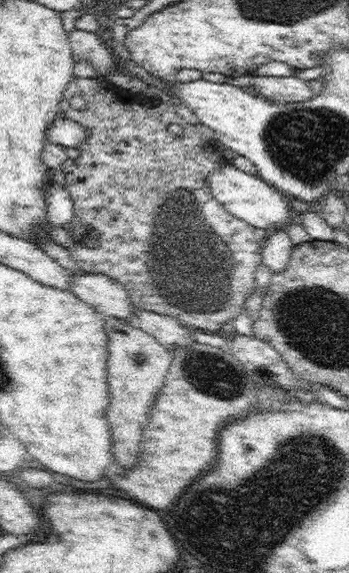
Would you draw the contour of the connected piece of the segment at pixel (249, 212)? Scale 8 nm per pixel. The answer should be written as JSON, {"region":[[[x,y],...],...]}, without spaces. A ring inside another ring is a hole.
{"region":[[[231,162],[213,171],[209,175],[207,183],[209,183],[210,192],[212,192],[214,199],[220,202],[226,211],[235,218],[269,232],[285,229],[287,228],[286,223],[290,223],[288,222],[290,219],[288,212],[291,206],[290,199],[277,191],[274,186],[264,182],[261,177],[242,172]]]}

